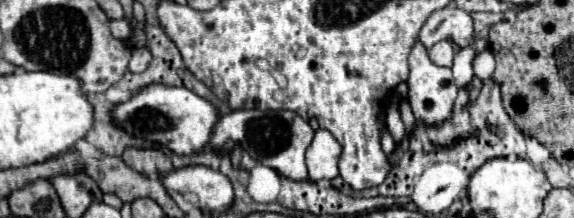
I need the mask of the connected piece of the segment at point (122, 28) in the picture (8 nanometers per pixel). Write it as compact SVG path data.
M110 20L110 28L118 40L126 42L130 38L130 24L126 20Z

